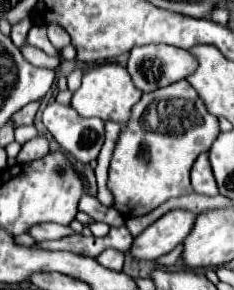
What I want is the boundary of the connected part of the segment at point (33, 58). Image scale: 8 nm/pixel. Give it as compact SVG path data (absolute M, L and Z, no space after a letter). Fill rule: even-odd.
M25 46L21 52L23 52L25 58L29 58L31 64L35 64L35 66L39 66L39 68L41 68L41 66L43 66L43 68L57 68L59 62L61 62L61 58L49 58L43 50L33 48L33 46Z

